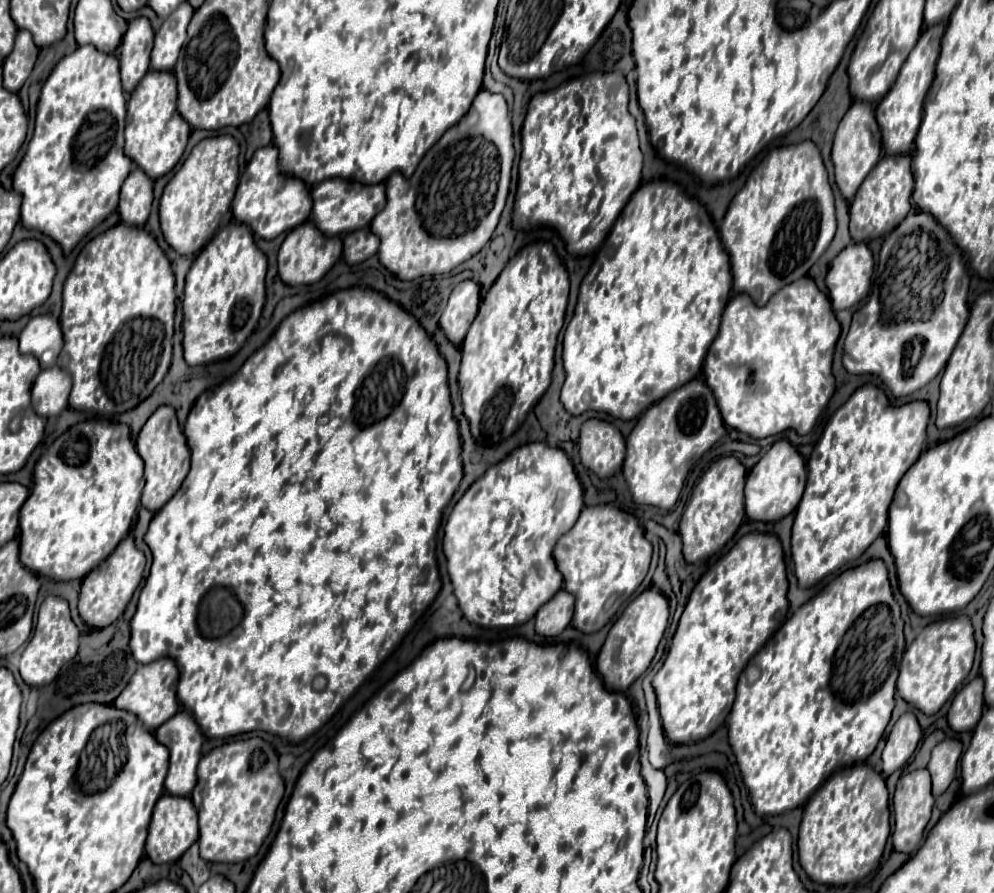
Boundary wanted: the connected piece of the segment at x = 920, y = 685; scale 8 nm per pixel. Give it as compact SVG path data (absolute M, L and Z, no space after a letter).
M958 615L926 625L904 651L900 675L896 681L900 697L918 707L926 715L936 713L970 673L974 653L976 653L974 627L968 615Z

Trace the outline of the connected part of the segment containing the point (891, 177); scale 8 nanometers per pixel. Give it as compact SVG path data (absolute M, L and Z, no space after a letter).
M884 155L872 169L872 175L864 179L860 191L856 191L856 197L850 201L850 235L854 241L870 241L878 235L886 235L910 213L910 195L914 189L910 163L910 155Z

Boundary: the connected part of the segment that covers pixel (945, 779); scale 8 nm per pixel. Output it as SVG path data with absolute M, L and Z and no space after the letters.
M946 737L932 749L926 769L932 775L934 795L942 793L950 785L950 781L956 777L956 765L958 765L960 753L962 753L962 745L954 737Z

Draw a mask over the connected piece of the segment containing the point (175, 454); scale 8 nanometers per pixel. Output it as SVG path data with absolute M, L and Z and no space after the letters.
M170 405L158 407L144 423L138 439L136 449L144 459L144 491L142 491L142 505L150 511L158 511L182 485L188 469L190 469L190 451L186 445L186 437L178 425L176 411Z

